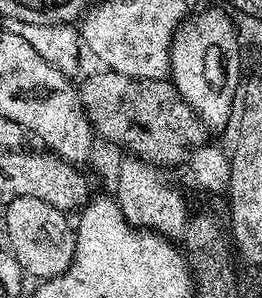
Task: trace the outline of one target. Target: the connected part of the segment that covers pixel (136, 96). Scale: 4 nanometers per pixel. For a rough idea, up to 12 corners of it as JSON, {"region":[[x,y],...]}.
{"region":[[106,71],[79,85],[93,133],[157,166],[206,125],[171,79]]}

